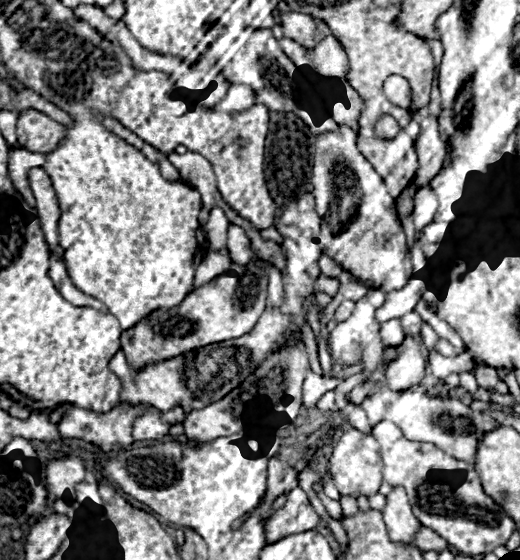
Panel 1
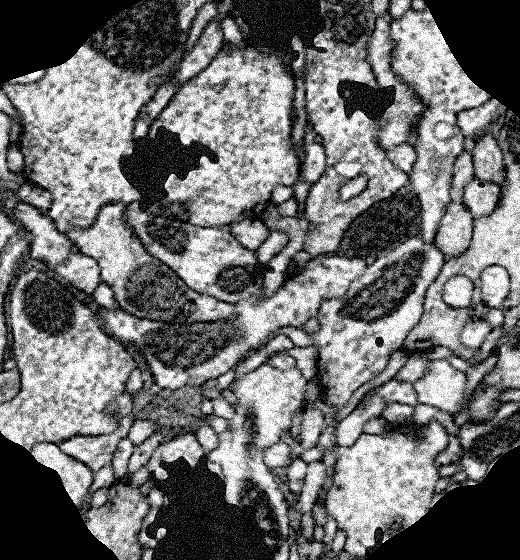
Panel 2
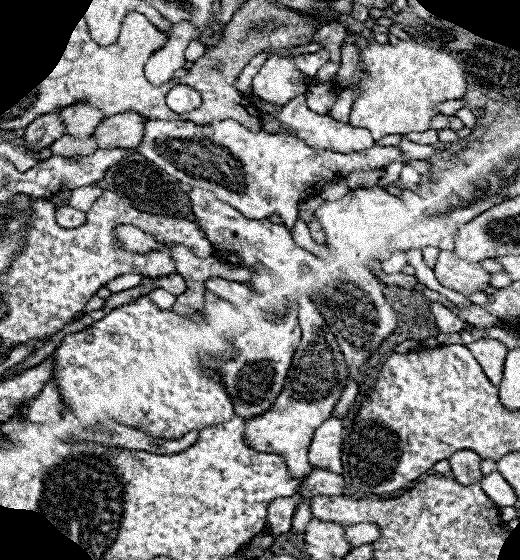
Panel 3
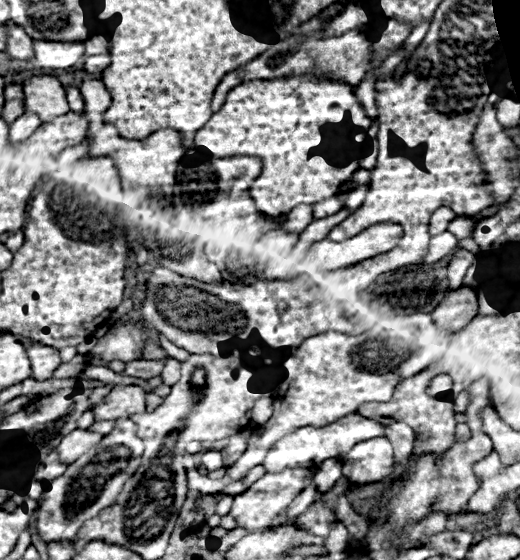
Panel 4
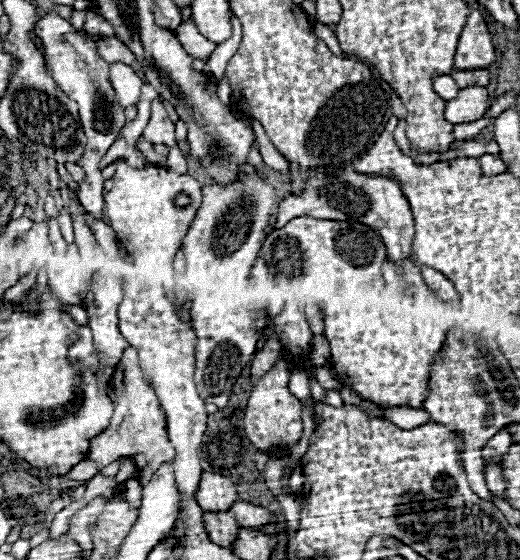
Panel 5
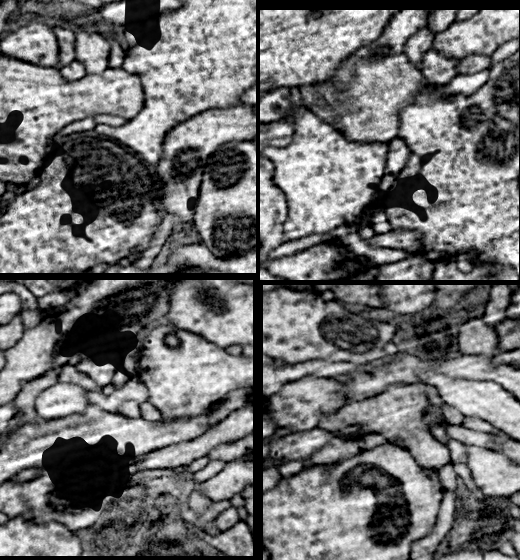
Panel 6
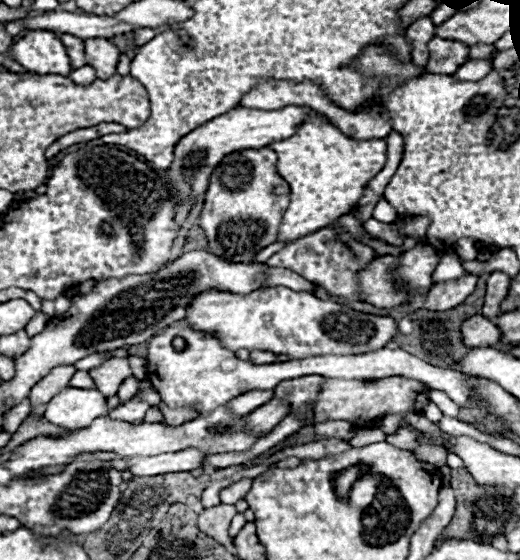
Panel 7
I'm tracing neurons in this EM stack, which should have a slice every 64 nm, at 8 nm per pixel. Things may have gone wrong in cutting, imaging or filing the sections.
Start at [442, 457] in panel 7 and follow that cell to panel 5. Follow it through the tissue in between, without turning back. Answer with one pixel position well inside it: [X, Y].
[137, 428]

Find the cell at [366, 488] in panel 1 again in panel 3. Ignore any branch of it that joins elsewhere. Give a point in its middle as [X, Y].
[464, 278]

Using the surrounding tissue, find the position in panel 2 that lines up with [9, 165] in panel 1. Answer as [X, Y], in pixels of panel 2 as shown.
[205, 9]

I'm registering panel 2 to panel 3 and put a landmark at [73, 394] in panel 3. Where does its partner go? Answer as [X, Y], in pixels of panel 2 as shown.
[235, 69]

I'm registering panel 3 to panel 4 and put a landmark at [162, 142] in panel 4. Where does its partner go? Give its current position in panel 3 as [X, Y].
[256, 438]

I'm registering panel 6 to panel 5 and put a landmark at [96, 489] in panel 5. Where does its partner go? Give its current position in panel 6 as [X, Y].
[465, 462]

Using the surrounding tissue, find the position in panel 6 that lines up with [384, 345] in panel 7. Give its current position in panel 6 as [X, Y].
[387, 349]

